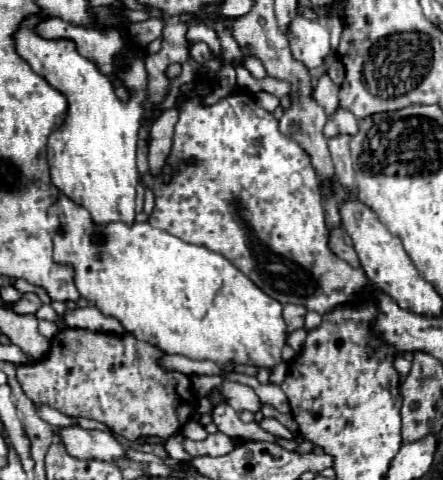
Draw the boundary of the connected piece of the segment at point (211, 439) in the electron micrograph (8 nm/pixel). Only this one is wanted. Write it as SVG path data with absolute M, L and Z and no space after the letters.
M216 433L216 435L208 435L208 439L204 441L192 441L192 439L184 439L184 451L188 451L192 457L200 457L200 455L210 455L210 457L218 457L218 455L226 455L236 447L236 439L230 439L224 433Z

